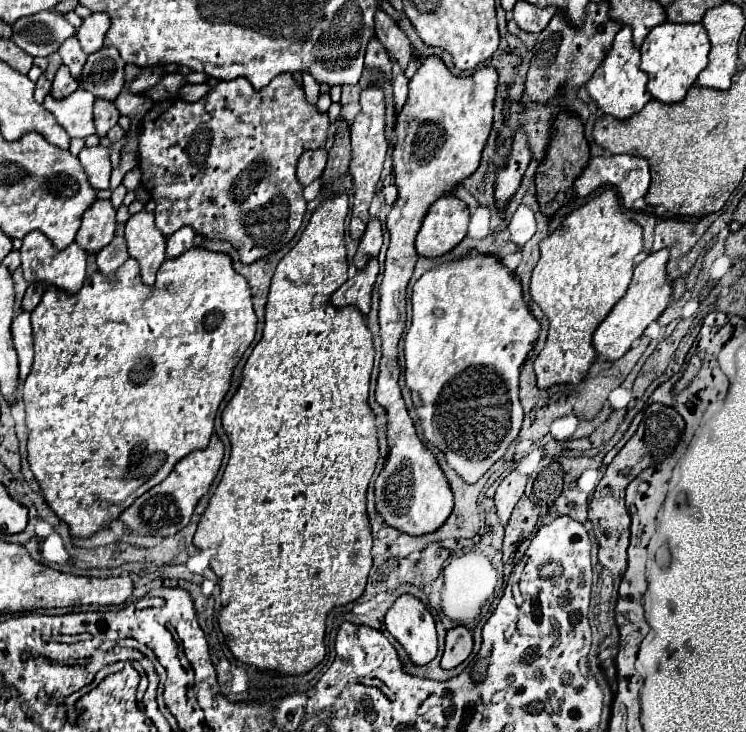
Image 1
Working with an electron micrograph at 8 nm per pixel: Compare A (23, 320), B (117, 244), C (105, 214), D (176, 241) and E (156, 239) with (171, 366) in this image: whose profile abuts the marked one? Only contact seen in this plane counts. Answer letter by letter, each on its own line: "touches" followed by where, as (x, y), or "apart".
A: touches (32, 347)
B: touches (115, 270)
C: touches (81, 247)
D: touches (181, 254)
E: touches (140, 273)

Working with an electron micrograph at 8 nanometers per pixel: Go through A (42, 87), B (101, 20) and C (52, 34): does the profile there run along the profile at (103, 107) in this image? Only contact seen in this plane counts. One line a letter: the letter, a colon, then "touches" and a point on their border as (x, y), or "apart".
A: apart
B: apart
C: apart

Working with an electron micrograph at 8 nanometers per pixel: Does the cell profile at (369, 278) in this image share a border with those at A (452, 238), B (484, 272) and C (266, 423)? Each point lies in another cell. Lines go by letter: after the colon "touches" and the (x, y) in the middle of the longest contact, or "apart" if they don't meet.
A: apart
B: apart
C: touches (333, 293)

